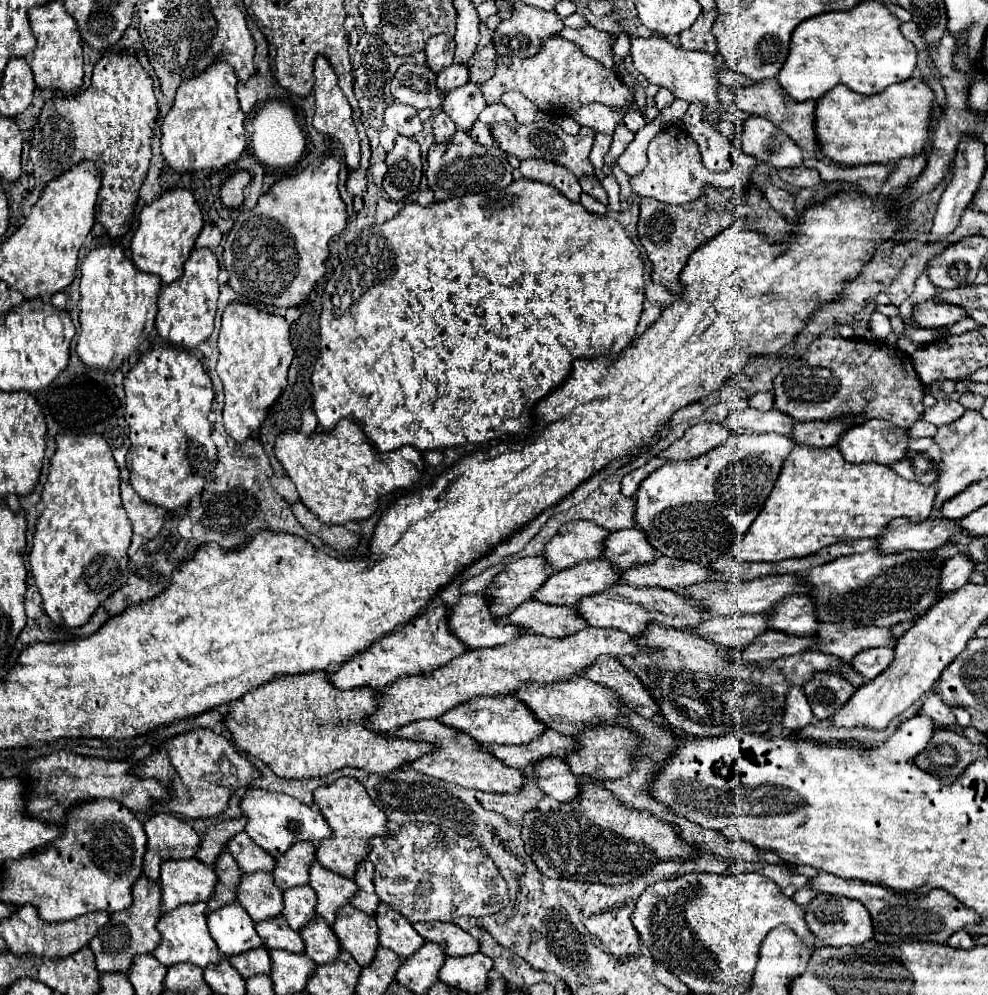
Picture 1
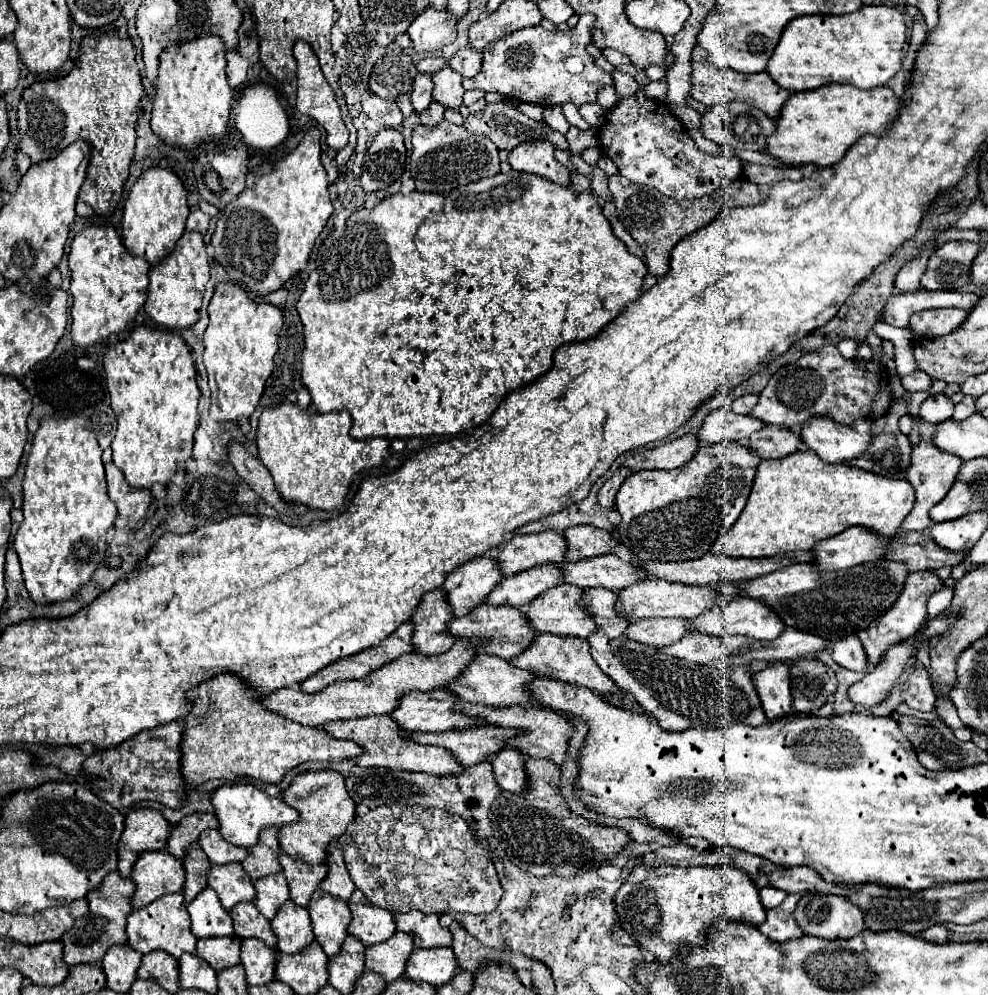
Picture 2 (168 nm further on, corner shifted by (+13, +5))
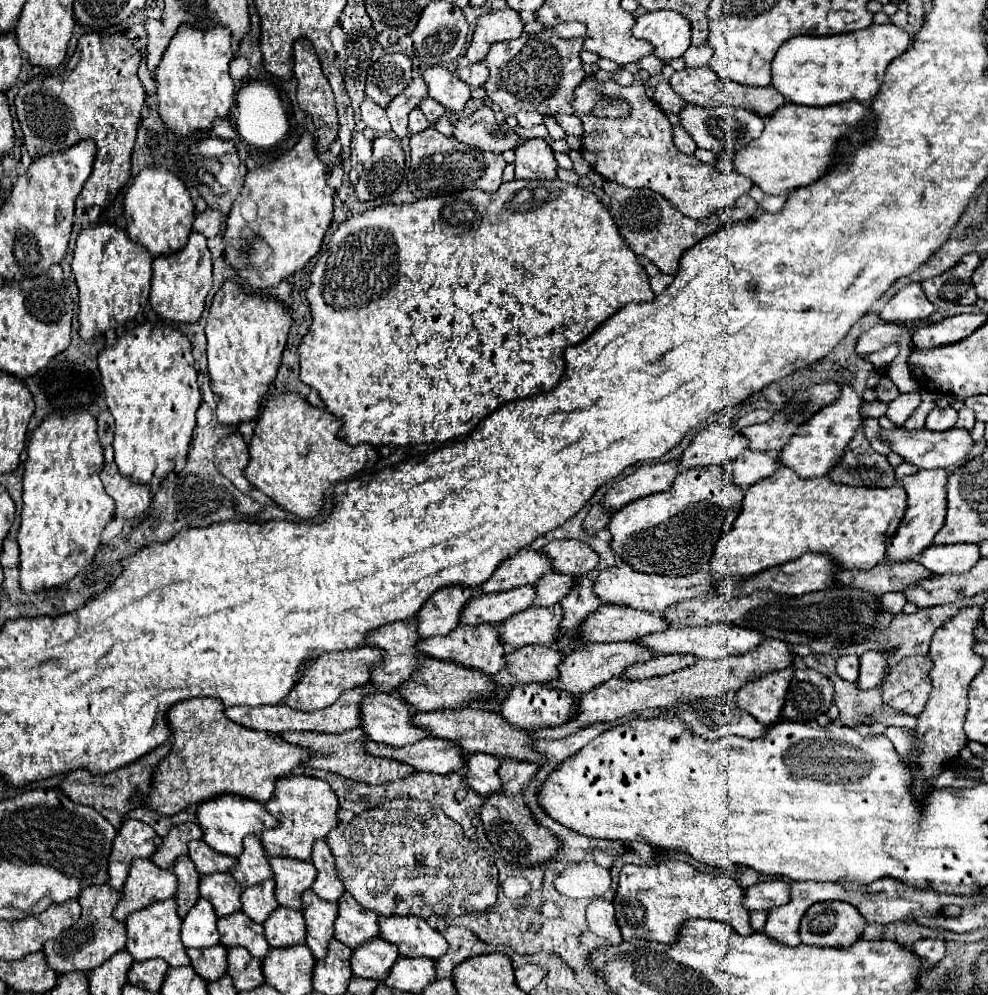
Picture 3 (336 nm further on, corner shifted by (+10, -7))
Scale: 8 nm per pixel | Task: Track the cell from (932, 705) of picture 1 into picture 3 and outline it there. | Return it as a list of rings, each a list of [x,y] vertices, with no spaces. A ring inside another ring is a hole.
[[[911,655],[911,657],[901,659],[895,667],[889,669],[889,673],[885,675],[885,679],[881,683],[883,703],[897,709],[897,711],[917,717],[923,711],[923,707],[929,699],[929,693],[931,693],[931,677],[929,677],[931,667],[933,667],[933,663],[931,663],[929,655]]]

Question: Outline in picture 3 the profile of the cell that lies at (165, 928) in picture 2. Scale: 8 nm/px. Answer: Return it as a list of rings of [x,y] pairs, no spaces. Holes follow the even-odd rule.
[[[167,899],[167,901],[157,901],[147,905],[145,909],[133,911],[127,919],[125,919],[125,927],[127,927],[127,951],[131,953],[131,957],[135,961],[147,961],[153,957],[165,959],[171,967],[181,967],[181,965],[189,965],[189,957],[185,953],[185,947],[181,943],[181,919],[177,915],[177,903],[175,899]]]

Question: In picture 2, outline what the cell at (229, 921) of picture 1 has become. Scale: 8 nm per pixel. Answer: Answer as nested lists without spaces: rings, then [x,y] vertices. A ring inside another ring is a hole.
[[[204,889],[190,905],[188,913],[192,919],[192,933],[202,937],[228,937],[234,933],[230,913],[222,907],[216,891]]]

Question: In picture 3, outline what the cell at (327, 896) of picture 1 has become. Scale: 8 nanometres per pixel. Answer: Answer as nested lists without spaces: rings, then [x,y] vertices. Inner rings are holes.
[[[269,857],[275,877],[275,899],[289,909],[301,907],[301,893],[315,881],[315,867],[291,857]]]

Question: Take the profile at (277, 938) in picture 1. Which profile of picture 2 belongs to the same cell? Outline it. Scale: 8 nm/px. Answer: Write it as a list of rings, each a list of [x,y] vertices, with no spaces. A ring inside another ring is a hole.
[[[238,903],[230,911],[230,917],[234,921],[234,931],[238,937],[242,937],[242,939],[256,937],[256,939],[262,939],[272,949],[278,947],[270,921],[264,915],[260,915],[260,911],[256,909],[254,903]]]

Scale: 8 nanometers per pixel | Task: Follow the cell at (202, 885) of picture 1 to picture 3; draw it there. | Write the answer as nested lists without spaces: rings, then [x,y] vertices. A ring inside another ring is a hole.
[[[133,859],[129,877],[123,885],[121,903],[115,907],[113,917],[117,921],[125,921],[125,917],[133,911],[139,911],[155,901],[165,901],[175,895],[177,879],[171,871],[159,869],[149,859]]]

